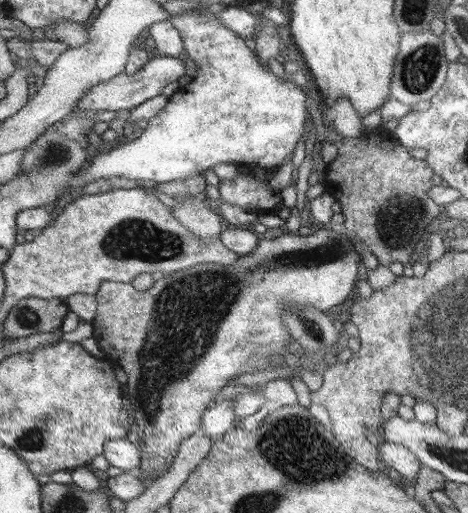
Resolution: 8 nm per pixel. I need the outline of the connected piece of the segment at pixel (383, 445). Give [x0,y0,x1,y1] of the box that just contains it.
[377,442,420,491]

